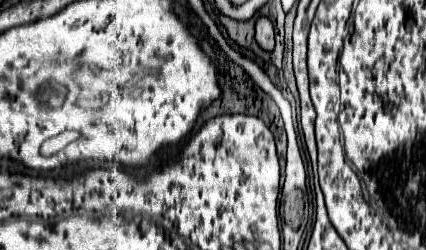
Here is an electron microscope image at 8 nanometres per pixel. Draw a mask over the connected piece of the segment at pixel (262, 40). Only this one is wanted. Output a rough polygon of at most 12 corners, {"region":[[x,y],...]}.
{"region":[[270,18],[256,20],[256,42],[264,50],[274,48]]}

